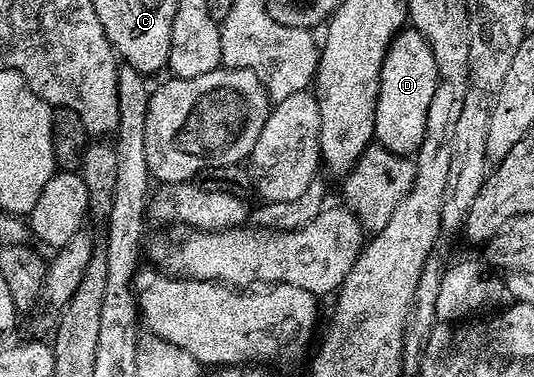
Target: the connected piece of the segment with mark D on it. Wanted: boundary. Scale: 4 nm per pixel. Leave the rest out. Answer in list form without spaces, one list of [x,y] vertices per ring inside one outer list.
[[[407,26],[395,35],[383,63],[379,105],[375,111],[374,139],[398,156],[410,157],[418,153],[425,138],[427,111],[433,102],[435,87],[439,85],[437,62],[433,50],[417,29]]]

